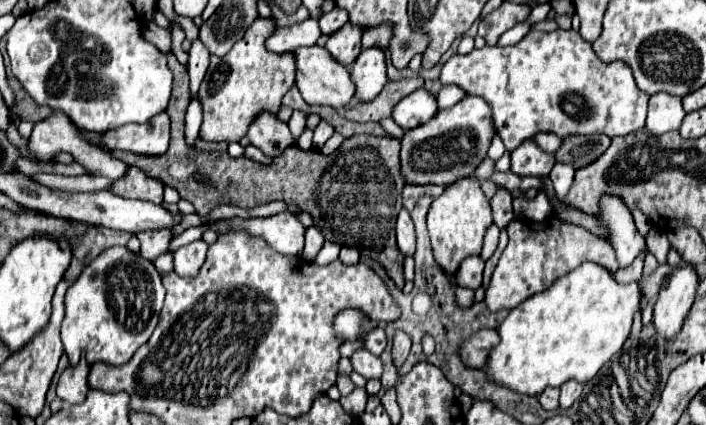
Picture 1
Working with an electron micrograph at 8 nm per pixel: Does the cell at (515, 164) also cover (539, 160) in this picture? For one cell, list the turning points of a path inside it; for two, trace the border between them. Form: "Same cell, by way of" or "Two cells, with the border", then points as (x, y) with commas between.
Same cell, by way of (518, 169)

